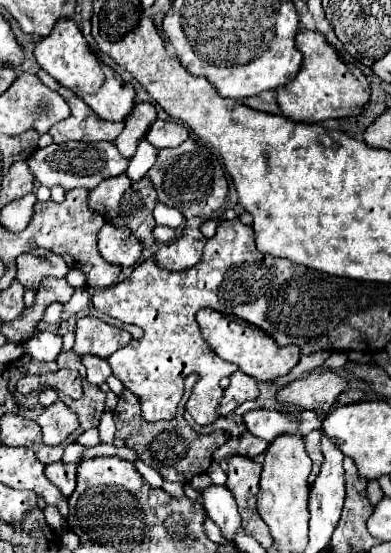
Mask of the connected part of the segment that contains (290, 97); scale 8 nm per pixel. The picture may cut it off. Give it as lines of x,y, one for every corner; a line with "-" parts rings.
299,29
295,45
303,55
301,69
287,85
277,87
277,105
283,115
297,123
321,123
325,119
343,119
359,115
369,101
369,83
355,65
347,65
339,59
337,51
327,43
319,31

